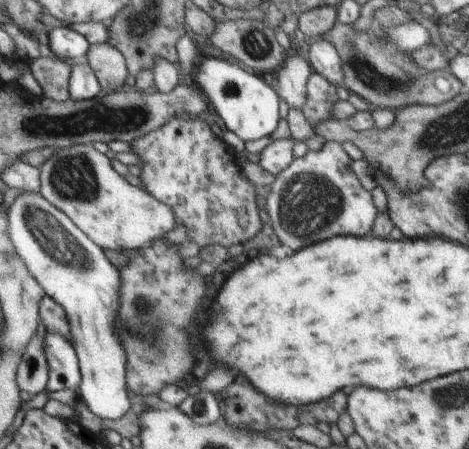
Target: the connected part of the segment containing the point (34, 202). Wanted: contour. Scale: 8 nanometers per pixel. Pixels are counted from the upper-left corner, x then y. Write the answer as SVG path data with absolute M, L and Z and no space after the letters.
M40 193L15 195L8 210L9 235L15 249L28 267L30 274L39 282L43 291L64 309L69 324L69 340L74 347L81 374L78 386L80 398L101 419L123 417L133 402L128 398L126 380L127 352L115 333L121 297L121 274L104 255L104 251L92 242L62 211L52 206Z

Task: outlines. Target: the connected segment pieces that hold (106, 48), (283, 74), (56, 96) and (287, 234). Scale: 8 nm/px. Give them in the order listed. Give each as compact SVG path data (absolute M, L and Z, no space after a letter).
M109 42L89 45L85 58L100 83L102 93L118 90L124 84L129 73L125 58Z
M293 50L286 54L283 66L278 72L276 92L289 107L299 109L303 107L307 99L307 80L312 72L314 70L306 57Z
M44 53L28 64L46 99L56 102L69 99L71 66L68 62Z
M327 141L319 151L308 150L306 156L293 159L280 174L276 175L274 182L263 190L266 197L265 211L270 216L271 225L281 244L290 246L292 250L300 250L304 246L316 244L332 236L344 236L342 232L350 232L356 228L366 232L368 228L372 228L378 211L372 202L370 192L361 186L354 174L352 161L342 149L341 143Z

